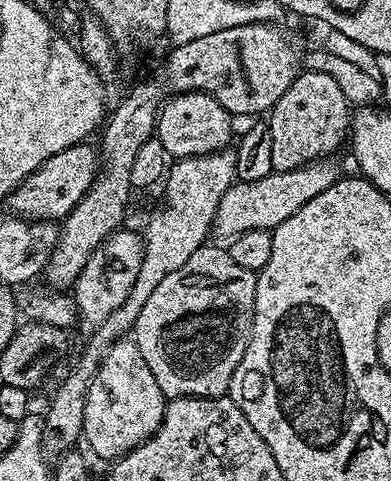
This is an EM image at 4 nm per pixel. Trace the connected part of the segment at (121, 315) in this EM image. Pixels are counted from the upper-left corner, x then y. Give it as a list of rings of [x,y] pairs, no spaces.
[[[232,149],[215,151],[209,155],[177,159],[167,168],[162,179],[164,185],[164,204],[148,219],[148,224],[142,230],[144,240],[144,256],[138,269],[138,277],[122,305],[106,317],[91,332],[88,344],[76,363],[76,368],[69,373],[61,383],[60,389],[48,403],[48,412],[43,412],[44,445],[53,456],[59,457],[65,451],[75,448],[81,442],[84,434],[84,414],[86,413],[86,393],[92,384],[92,378],[104,360],[104,354],[112,348],[119,339],[125,338],[135,328],[138,313],[142,313],[142,305],[150,298],[150,293],[158,289],[159,283],[174,269],[186,265],[190,257],[199,247],[205,246],[204,239],[213,230],[212,221],[216,216],[218,201],[226,189],[237,182],[236,152]]]

